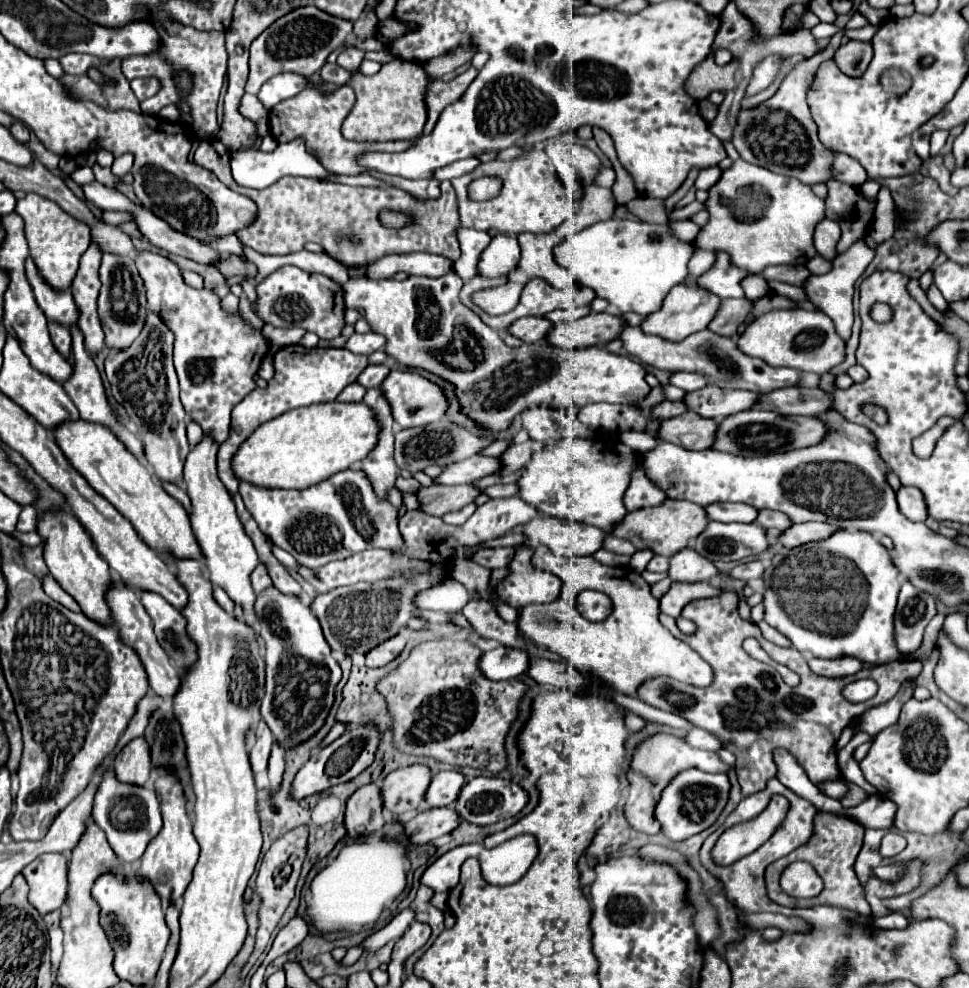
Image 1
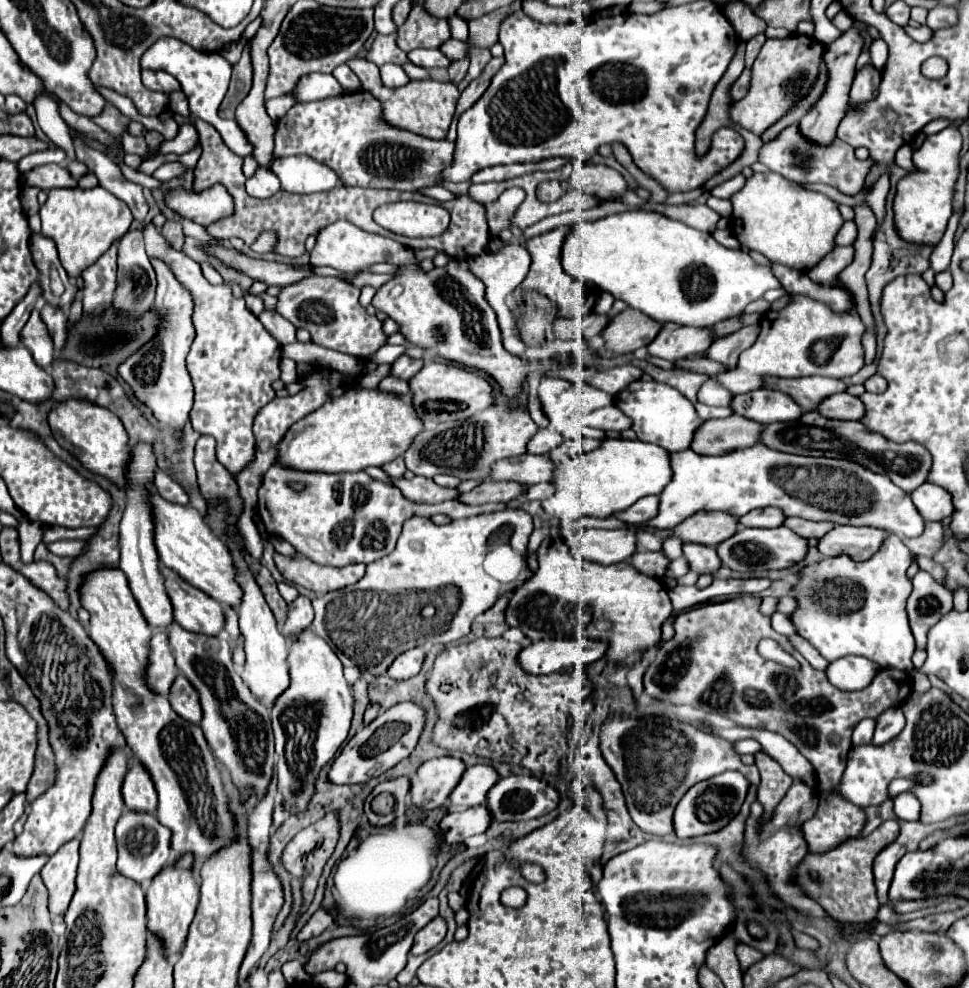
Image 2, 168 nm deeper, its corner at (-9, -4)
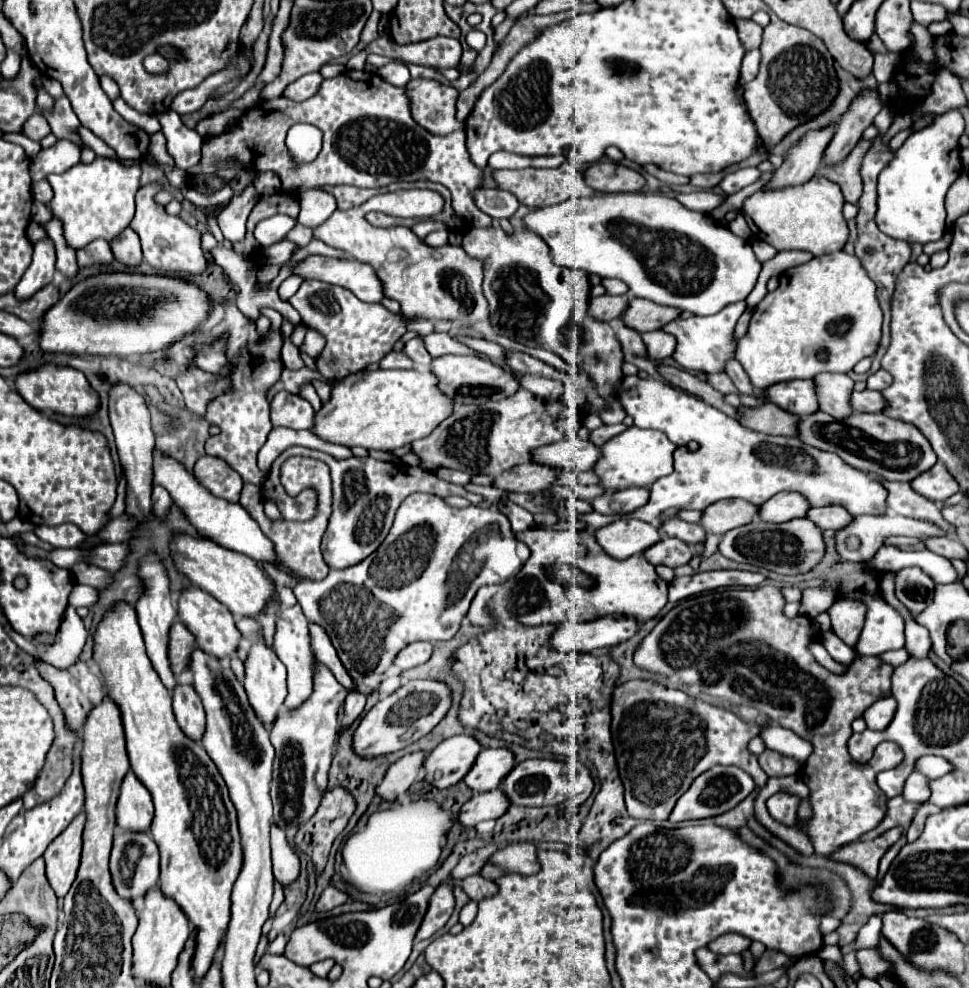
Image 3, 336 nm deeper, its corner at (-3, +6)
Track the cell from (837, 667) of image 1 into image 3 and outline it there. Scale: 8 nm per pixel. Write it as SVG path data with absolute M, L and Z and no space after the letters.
M827 631L827 633L823 633L821 635L821 643L825 645L825 649L833 655L833 659L835 661L839 661L839 663L845 663L845 665L849 665L851 661L853 661L853 657L855 657L855 653L853 653L853 649L851 647L847 647L833 631Z

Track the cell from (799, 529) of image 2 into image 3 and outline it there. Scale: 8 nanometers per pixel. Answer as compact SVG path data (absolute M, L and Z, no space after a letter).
M827 505L827 507L813 507L813 509L809 509L807 519L817 523L821 529L841 531L843 527L847 527L847 523L851 523L853 515L847 509L839 507L839 505Z

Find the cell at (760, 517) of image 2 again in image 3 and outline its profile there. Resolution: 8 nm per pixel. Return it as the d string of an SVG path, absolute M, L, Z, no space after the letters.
M779 493L761 505L759 517L771 523L785 523L791 519L801 519L811 509L811 503L799 493Z

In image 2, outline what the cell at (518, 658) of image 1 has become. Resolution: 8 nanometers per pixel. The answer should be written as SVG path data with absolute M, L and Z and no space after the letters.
M587 637L545 639L523 647L517 655L517 663L529 675L551 675L573 665L589 665L601 659L605 647L603 641L589 641Z

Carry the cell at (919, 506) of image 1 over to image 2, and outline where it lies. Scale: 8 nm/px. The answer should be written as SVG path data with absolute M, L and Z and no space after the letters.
M925 483L911 493L911 499L925 521L943 521L953 513L951 495L933 483Z

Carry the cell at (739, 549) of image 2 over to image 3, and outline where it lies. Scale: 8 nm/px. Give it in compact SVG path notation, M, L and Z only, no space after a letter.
M755 519L749 525L743 525L725 533L719 545L719 551L725 557L737 563L763 567L779 575L809 573L821 563L825 549L827 549L827 543L823 539L823 529L811 523L809 519L793 519L789 523L767 523L763 519Z

